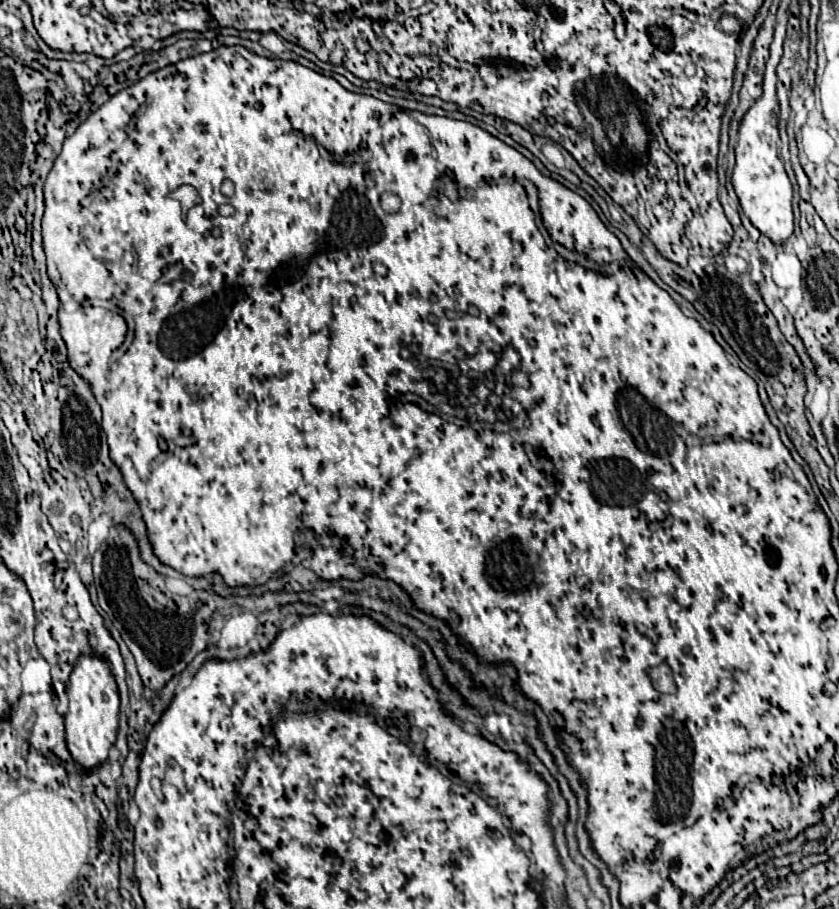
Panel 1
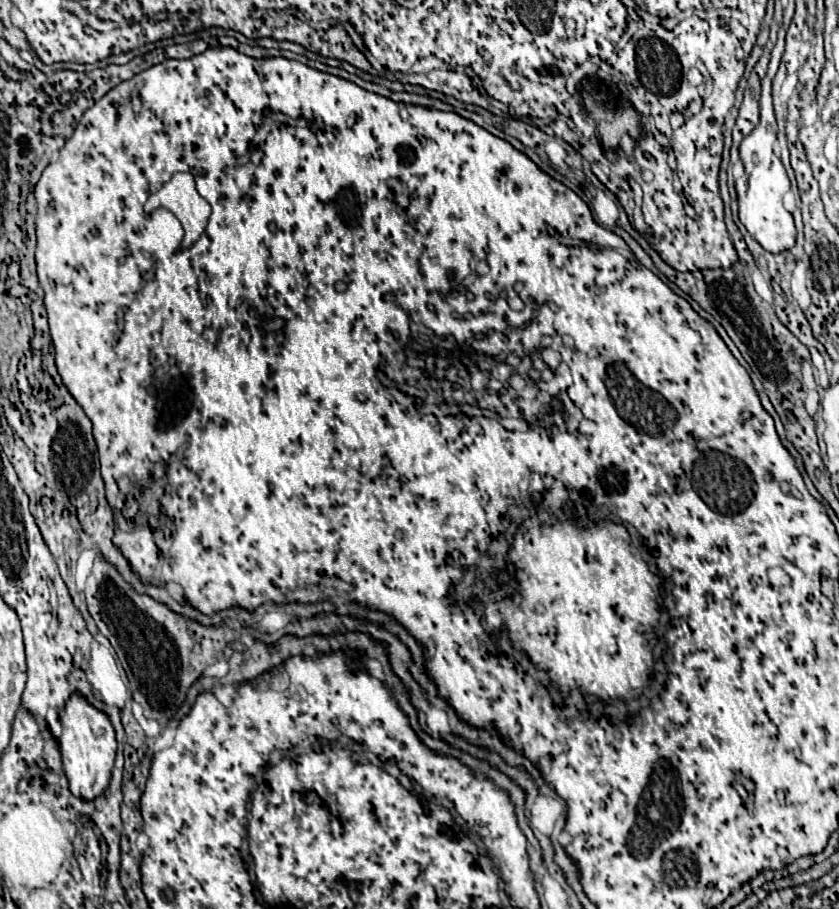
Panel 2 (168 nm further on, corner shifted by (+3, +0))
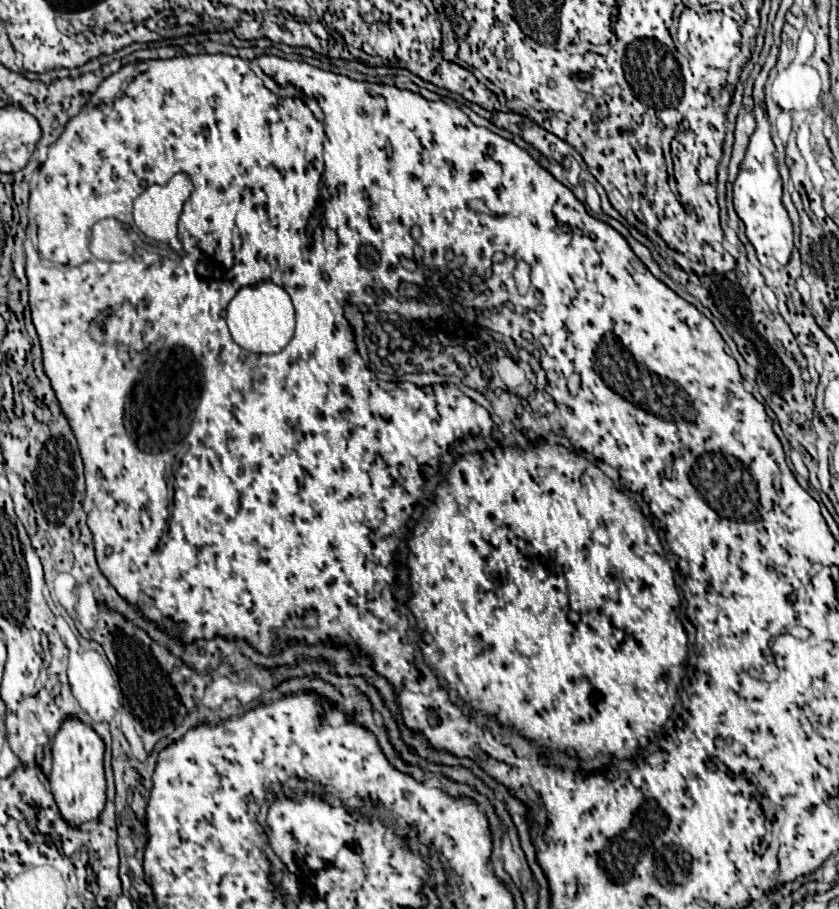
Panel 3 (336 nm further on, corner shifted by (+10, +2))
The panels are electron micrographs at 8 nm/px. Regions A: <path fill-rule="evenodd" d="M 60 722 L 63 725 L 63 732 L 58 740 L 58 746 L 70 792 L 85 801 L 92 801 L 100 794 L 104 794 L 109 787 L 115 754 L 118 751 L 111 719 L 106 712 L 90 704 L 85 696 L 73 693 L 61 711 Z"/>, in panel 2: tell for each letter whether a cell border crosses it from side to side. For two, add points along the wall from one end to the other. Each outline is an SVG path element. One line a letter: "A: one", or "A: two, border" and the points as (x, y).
A: one

